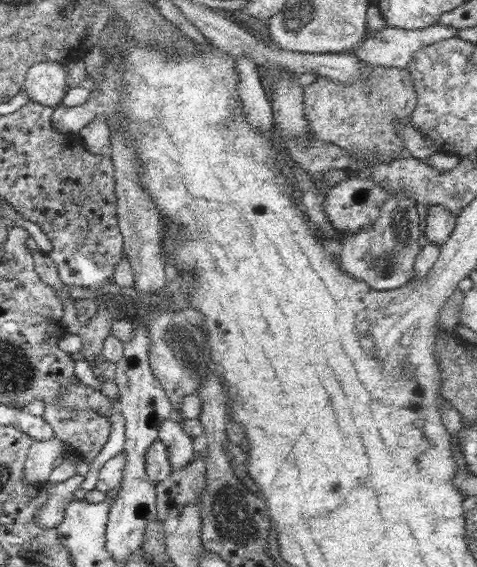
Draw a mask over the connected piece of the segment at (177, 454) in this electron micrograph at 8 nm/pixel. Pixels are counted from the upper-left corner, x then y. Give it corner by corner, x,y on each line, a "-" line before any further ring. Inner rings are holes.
165,419
160,423
158,438
165,444
172,471
185,468
193,459
193,439
180,422

